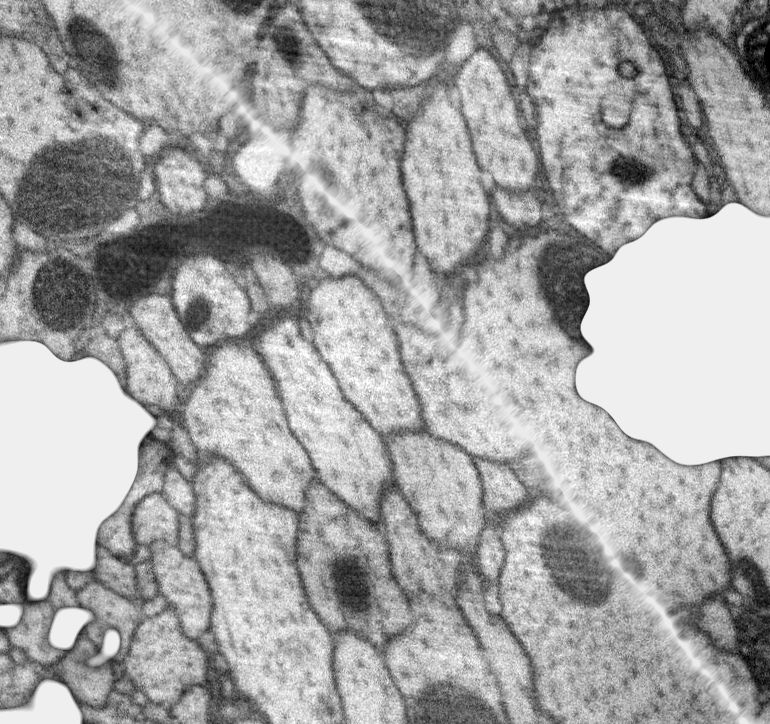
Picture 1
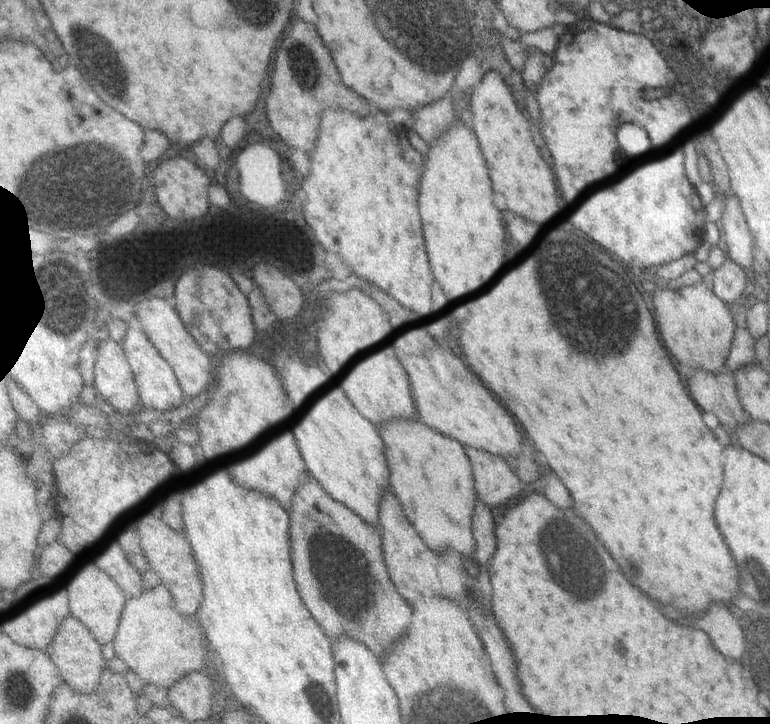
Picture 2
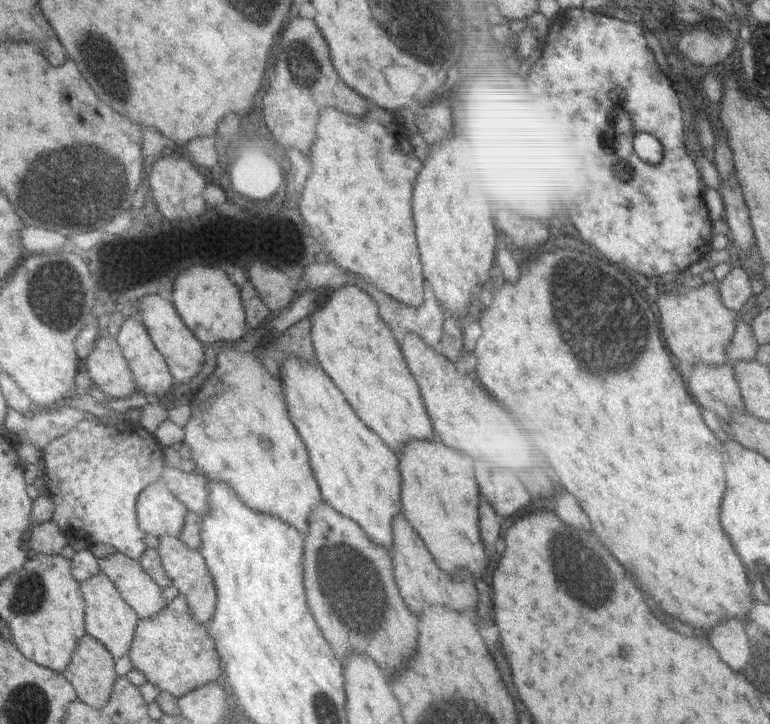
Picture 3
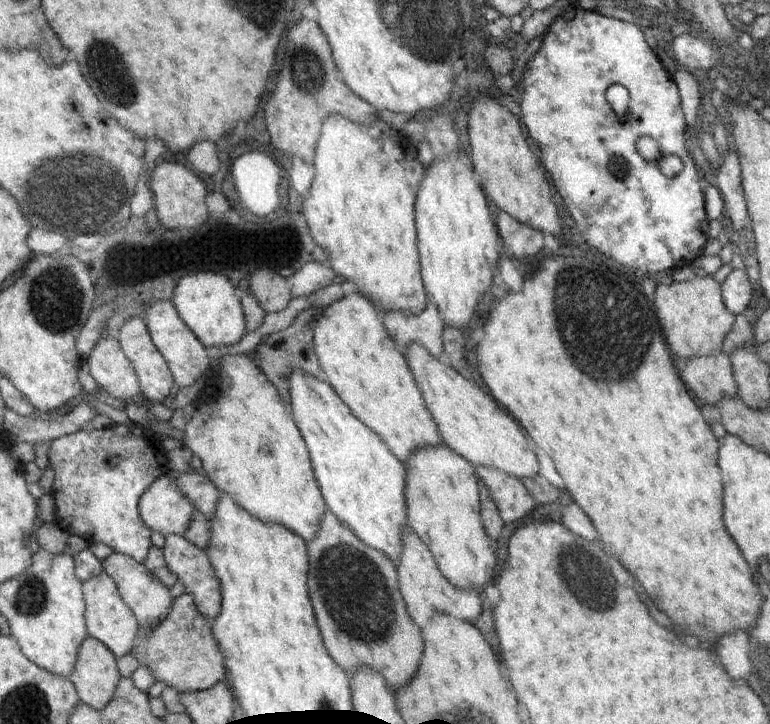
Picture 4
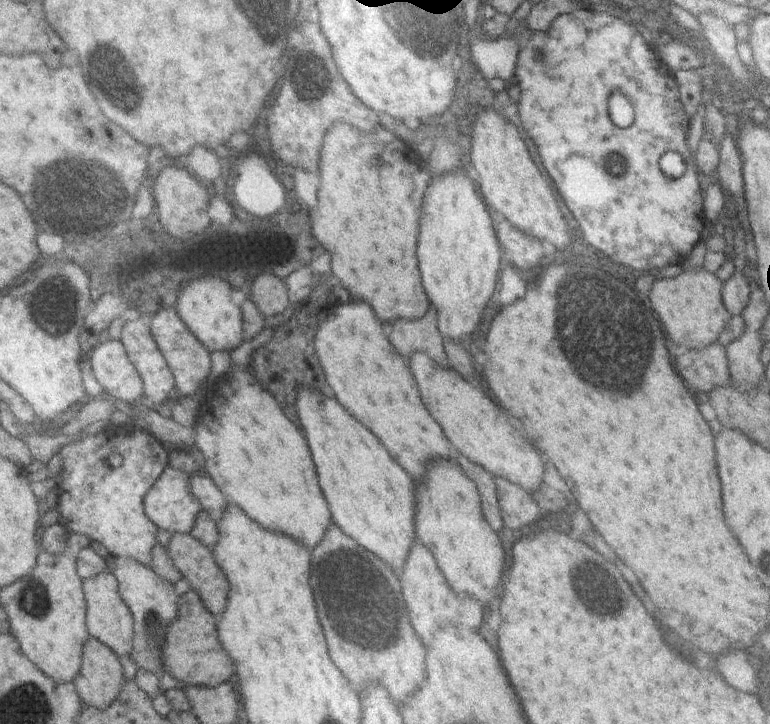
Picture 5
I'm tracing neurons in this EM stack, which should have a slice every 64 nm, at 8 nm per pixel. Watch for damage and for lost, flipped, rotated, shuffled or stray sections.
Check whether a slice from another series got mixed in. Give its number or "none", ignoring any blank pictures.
none

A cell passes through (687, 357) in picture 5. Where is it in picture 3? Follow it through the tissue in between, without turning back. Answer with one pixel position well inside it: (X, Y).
(718, 389)

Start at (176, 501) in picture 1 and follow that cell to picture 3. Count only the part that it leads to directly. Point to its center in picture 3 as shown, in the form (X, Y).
(193, 489)

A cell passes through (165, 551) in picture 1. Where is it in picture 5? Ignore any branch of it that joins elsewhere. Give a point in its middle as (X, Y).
(199, 567)

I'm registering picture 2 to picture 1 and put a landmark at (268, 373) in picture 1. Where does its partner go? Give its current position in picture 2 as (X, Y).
(275, 383)

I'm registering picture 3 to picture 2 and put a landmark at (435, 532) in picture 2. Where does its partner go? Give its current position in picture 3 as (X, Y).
(440, 539)

